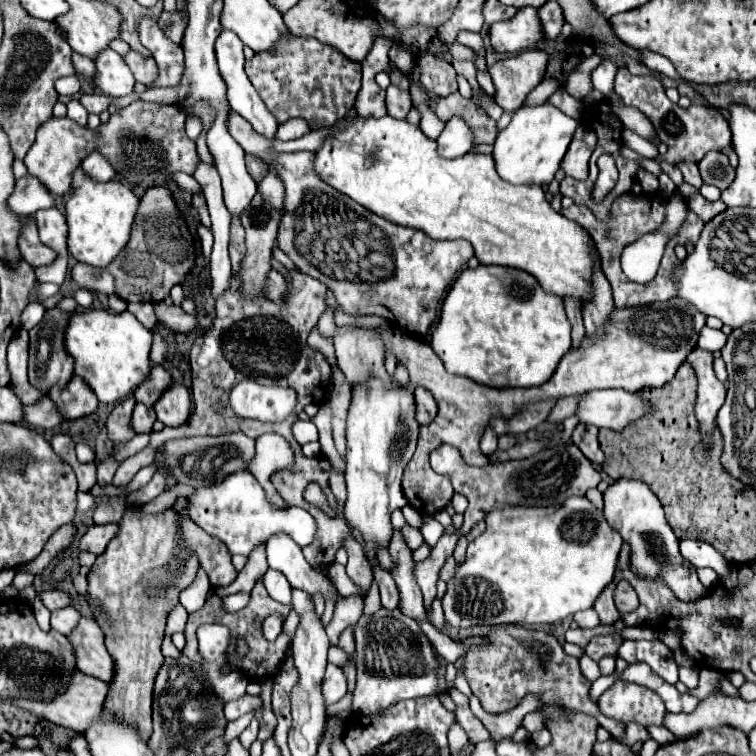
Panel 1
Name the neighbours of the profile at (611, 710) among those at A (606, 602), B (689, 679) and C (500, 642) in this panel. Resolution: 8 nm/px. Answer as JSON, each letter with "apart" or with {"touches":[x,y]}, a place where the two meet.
{"A":"apart","B":"apart","C":{"touches":[609,716]}}

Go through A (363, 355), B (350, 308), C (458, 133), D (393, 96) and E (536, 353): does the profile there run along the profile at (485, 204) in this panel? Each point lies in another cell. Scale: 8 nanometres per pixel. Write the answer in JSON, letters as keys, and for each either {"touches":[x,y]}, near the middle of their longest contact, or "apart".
{"A":"apart","B":{"touches":[383,217]},"C":{"touches":[448,158]},"D":{"touches":[395,118]},"E":{"touches":[529,274]}}

